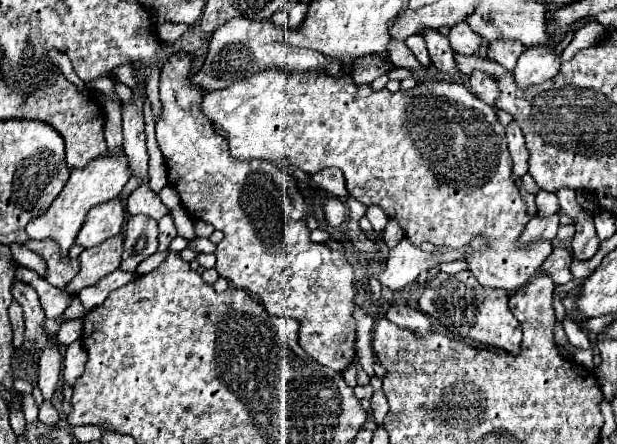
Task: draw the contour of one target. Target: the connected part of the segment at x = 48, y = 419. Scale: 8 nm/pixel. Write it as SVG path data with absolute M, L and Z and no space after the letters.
M42 403L40 407L40 421L46 425L58 425L60 423L60 413L56 411L56 407L52 407L52 403Z

